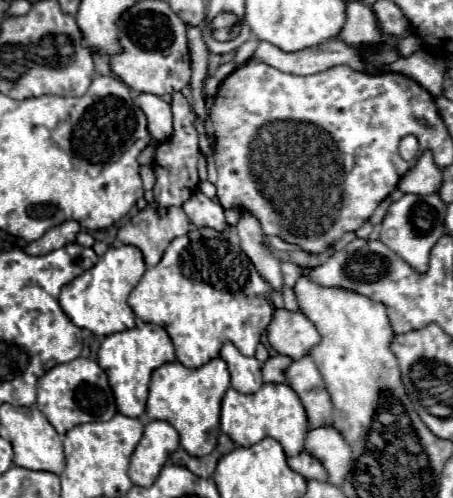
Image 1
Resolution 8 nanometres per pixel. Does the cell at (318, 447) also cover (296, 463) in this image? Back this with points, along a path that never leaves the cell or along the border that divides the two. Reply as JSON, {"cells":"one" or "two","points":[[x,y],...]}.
{"cells":"two","points":[[305,451],[308,452],[308,454],[311,454],[314,458],[320,459],[320,462],[323,463],[324,468],[328,471],[328,481]]}

